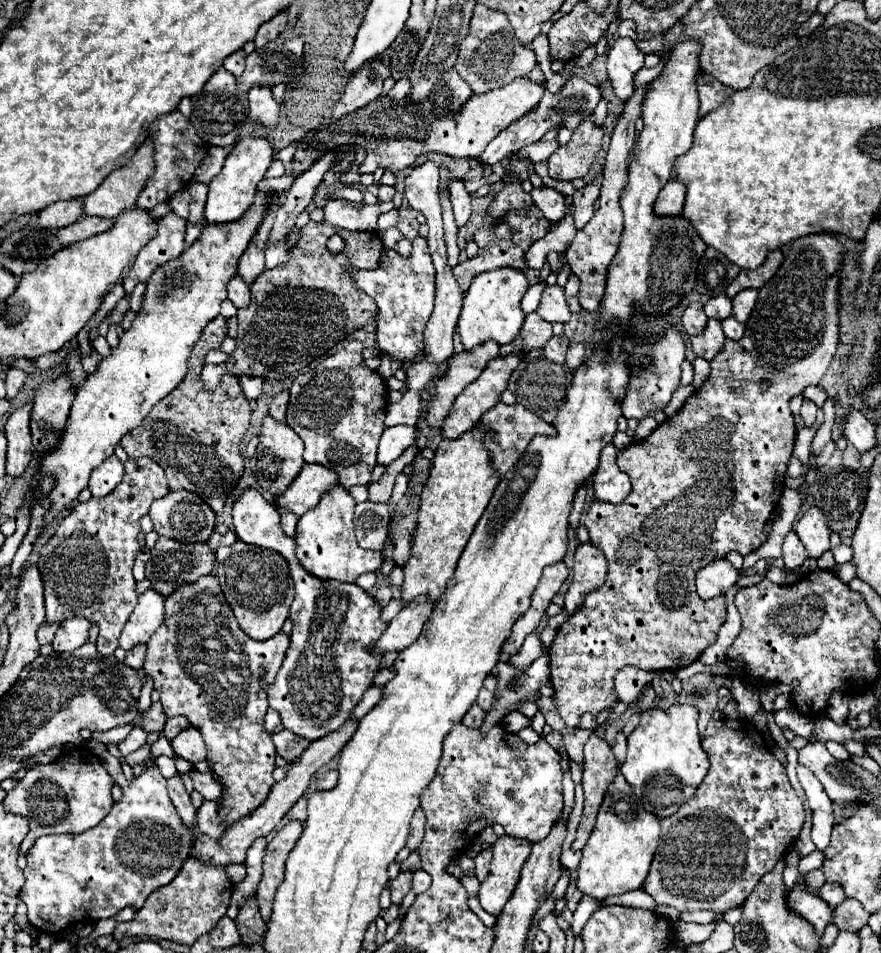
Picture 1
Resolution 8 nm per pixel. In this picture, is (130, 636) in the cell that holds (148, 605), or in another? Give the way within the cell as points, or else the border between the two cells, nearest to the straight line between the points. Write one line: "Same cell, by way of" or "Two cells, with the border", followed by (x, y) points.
Same cell, by way of (147, 622)

